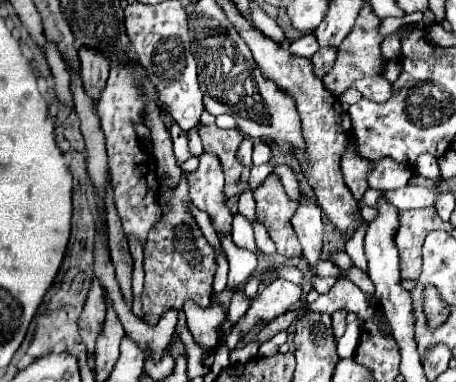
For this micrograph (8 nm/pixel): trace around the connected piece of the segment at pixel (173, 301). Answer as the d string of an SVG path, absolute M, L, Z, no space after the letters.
M183 172L174 191L160 193L158 203L162 207L162 219L158 219L158 227L154 227L154 231L150 231L150 239L146 239L142 299L150 297L150 295L158 295L156 299L152 299L158 303L154 321L160 319L160 315L170 307L180 309L186 299L194 299L200 307L210 307L216 299L214 291L212 291L212 279L214 279L214 271L216 271L214 249L208 245L200 227L188 213L188 205L192 205L192 203L186 175L187 173Z

